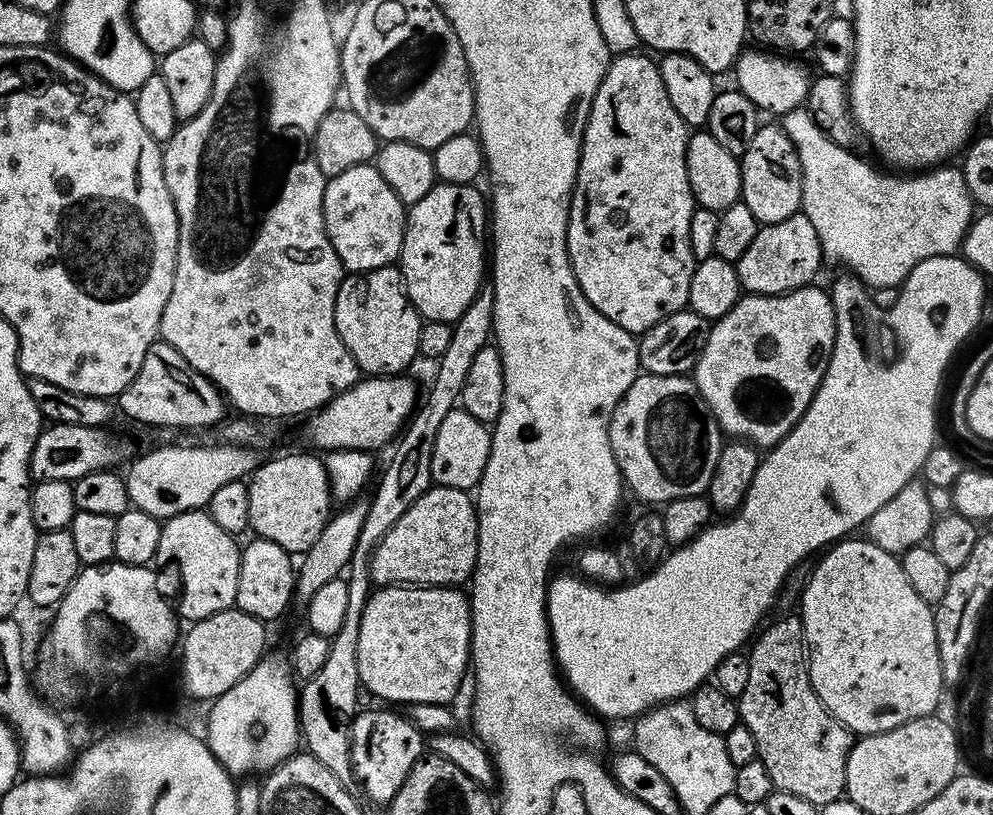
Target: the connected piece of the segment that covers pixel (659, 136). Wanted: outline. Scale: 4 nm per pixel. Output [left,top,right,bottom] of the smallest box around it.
[566,51,698,334]

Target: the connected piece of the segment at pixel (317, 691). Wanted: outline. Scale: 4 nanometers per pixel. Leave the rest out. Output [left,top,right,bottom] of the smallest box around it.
[298,282,494,795]

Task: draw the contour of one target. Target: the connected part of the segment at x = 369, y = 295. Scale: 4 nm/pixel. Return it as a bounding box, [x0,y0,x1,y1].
[336,267,421,376]

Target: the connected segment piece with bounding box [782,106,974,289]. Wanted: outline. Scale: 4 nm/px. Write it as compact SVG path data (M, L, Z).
M807 107L791 109L782 116L784 133L794 144L798 162L802 170L802 214L810 218L814 231L820 239L820 250L825 261L833 260L836 264L857 276L869 289L899 286L904 279L926 258L950 256L961 251L964 236L974 221L974 201L966 186L966 178L959 167L936 166L923 174L883 176L875 172L864 160L856 157L851 148L838 146L814 122Z

